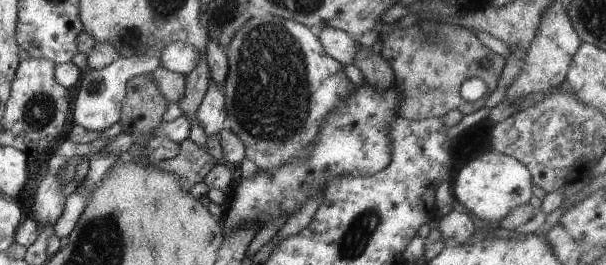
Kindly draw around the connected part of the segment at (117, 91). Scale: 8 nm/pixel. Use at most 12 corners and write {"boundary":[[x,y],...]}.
{"boundary":[[162,48],[83,70],[72,122],[118,123],[126,82],[159,67]]}

